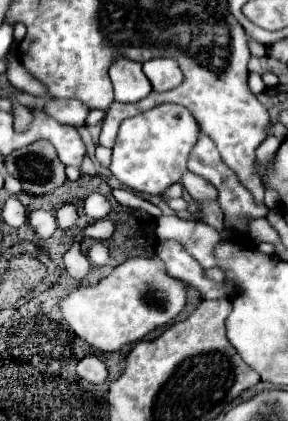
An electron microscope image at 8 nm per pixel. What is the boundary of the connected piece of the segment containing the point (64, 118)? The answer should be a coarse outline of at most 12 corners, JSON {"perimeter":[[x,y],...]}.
{"perimeter":[[48,100],[40,110],[62,124],[84,126],[80,100]]}

